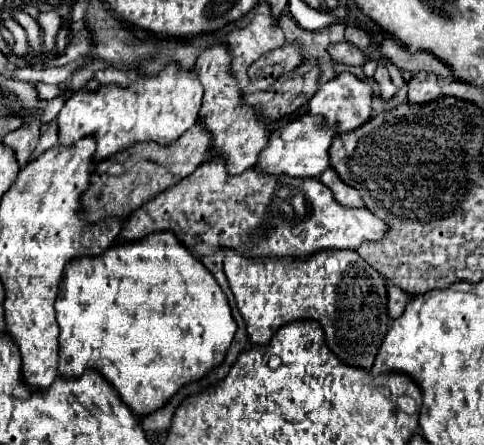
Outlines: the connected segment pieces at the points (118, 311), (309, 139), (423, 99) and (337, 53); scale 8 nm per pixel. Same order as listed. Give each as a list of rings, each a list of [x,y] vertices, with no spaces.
[[[159,231],[155,235],[147,235],[147,239],[135,241],[135,243],[119,243],[103,251],[99,257],[81,257],[75,259],[67,265],[65,269],[65,281],[61,287],[61,293],[57,293],[55,301],[55,311],[57,311],[57,323],[59,323],[59,375],[65,379],[75,379],[81,377],[85,371],[99,371],[119,393],[121,401],[137,415],[145,417],[157,409],[161,409],[183,385],[193,383],[203,379],[207,373],[211,373],[215,367],[219,367],[225,361],[225,355],[229,351],[229,345],[233,341],[233,335],[237,331],[237,323],[231,315],[231,307],[227,303],[227,297],[223,295],[221,287],[211,279],[211,273],[205,269],[205,265],[195,259],[177,239],[171,235],[171,231]]]
[[[311,115],[289,119],[271,129],[269,143],[261,149],[253,169],[273,177],[287,175],[293,179],[309,179],[309,177],[317,179],[329,167],[327,147],[331,145],[333,137],[335,137],[335,127],[327,127],[323,119],[315,119]]]
[[[419,73],[409,81],[409,101],[415,105],[425,105],[431,101],[437,101],[441,97],[441,87],[437,83],[435,75]]]
[[[333,43],[327,47],[327,53],[333,61],[345,63],[345,65],[365,65],[367,57],[361,55],[361,49],[351,43]]]

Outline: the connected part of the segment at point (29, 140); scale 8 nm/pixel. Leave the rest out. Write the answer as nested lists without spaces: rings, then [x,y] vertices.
[[[35,119],[35,123],[31,127],[19,127],[17,131],[9,133],[5,139],[3,139],[3,145],[13,149],[19,165],[27,165],[29,159],[31,159],[31,153],[35,151],[35,145],[39,141],[39,119]]]

